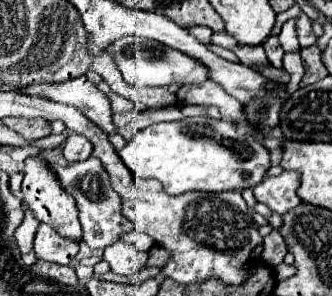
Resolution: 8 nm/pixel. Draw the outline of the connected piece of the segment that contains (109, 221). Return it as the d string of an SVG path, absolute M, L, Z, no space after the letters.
M90 157L80 163L70 163L64 169L58 165L52 165L52 169L60 177L60 183L66 187L66 191L72 193L72 197L76 199L76 205L80 209L80 223L84 229L82 241L86 241L88 247L92 247L92 249L104 249L104 247L112 245L114 241L118 241L118 235L124 233L126 217L122 213L122 199L112 189L110 177L104 171L102 163L96 157Z

